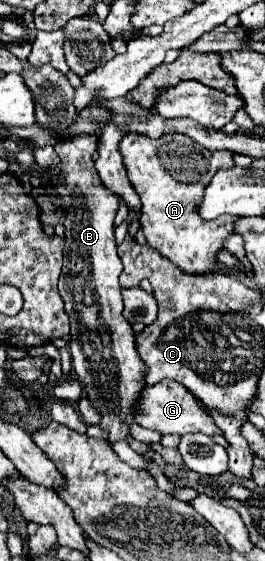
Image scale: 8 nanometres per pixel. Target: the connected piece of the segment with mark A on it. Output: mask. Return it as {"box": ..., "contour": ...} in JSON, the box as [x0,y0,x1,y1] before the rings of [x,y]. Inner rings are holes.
{"box":[119,133,239,273],"contour":[[[169,133],[159,139],[151,139],[147,135],[125,135],[119,151],[123,155],[129,181],[141,197],[139,223],[147,243],[155,247],[165,259],[175,263],[183,273],[221,273],[223,269],[217,255],[225,249],[227,237],[235,233],[235,223],[239,219],[233,215],[221,215],[215,221],[205,221],[199,211],[195,211],[195,203],[203,199],[203,191],[207,189],[207,183],[211,183],[215,171],[235,165],[235,153],[207,151],[193,139],[187,139],[187,135],[179,133]]]}

